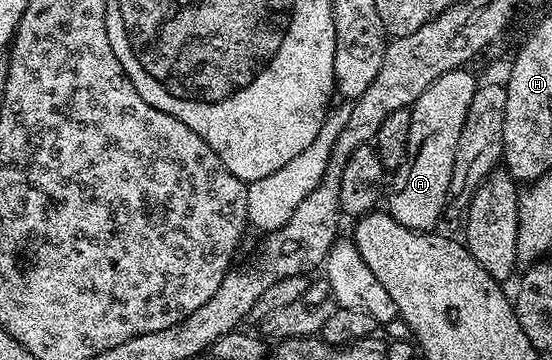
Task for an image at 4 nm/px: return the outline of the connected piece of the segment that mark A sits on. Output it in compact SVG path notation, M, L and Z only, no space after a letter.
M469 68L453 69L436 83L432 83L416 99L410 109L412 128L408 130L408 151L404 163L393 170L388 188L384 193L385 212L409 229L421 233L433 230L446 209L450 197L452 163L456 159L456 143L460 143L460 131L468 115L468 106L472 104L472 95L476 95L479 82L469 73Z

